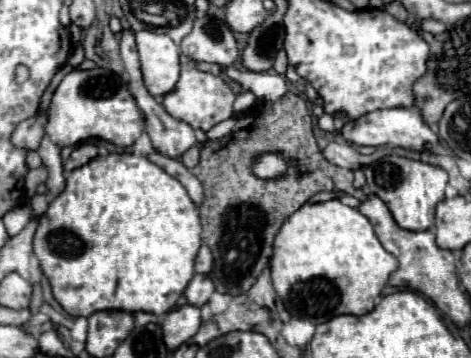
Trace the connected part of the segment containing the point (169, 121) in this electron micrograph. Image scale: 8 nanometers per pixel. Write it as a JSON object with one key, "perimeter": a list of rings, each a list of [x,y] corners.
{"perimeter":[[[122,30],[122,36],[120,36],[120,54],[122,54],[122,62],[124,62],[124,70],[126,70],[126,76],[128,76],[128,88],[132,92],[132,96],[136,98],[136,104],[138,104],[138,110],[144,118],[144,124],[146,124],[146,132],[154,144],[154,148],[160,152],[160,154],[166,154],[170,158],[178,158],[182,156],[190,146],[196,144],[196,136],[194,136],[194,130],[186,124],[186,122],[180,122],[180,120],[174,120],[162,104],[158,104],[150,92],[146,90],[144,82],[142,82],[142,70],[140,70],[140,60],[138,60],[138,52],[136,52],[136,42],[134,42],[134,32],[132,30]]]}

